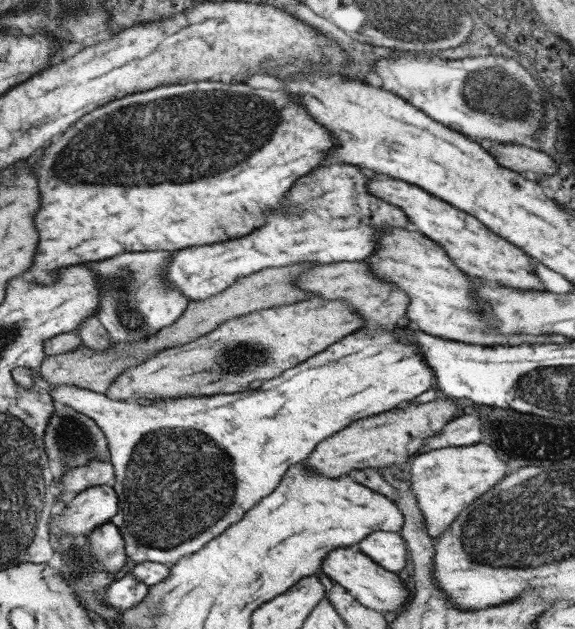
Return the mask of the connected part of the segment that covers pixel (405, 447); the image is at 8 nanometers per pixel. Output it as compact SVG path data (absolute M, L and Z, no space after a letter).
M437 398L427 404L406 403L392 411L352 422L346 428L325 438L316 445L312 454L304 461L312 473L322 473L327 478L339 478L356 469L378 468L388 463L402 463L410 459L428 437L440 433L440 429L459 416L455 400Z

